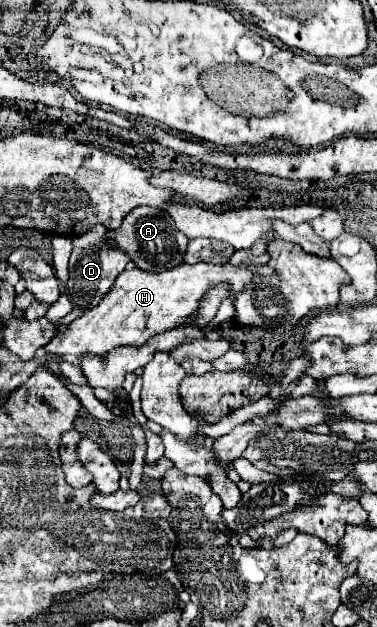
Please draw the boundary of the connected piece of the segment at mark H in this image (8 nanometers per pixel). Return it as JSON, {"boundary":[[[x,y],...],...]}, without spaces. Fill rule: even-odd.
{"boundary":[[[182,263],[178,265],[178,269],[168,269],[164,273],[146,273],[138,267],[128,267],[96,307],[88,309],[80,319],[72,321],[64,335],[56,335],[50,341],[50,351],[56,353],[62,361],[70,361],[74,367],[82,369],[80,359],[84,357],[104,359],[116,347],[138,349],[138,345],[144,345],[150,337],[186,323],[186,319],[192,313],[196,313],[200,297],[212,283],[220,281],[230,283],[230,299],[234,299],[244,289],[244,285],[252,281],[254,275],[270,275],[270,273],[272,269],[268,265],[234,267],[230,263],[226,265]]]}

